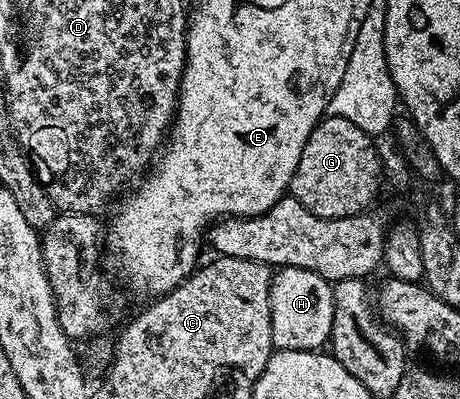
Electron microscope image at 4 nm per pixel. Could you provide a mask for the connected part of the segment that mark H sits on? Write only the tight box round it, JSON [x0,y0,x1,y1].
[268,267,335,351]

